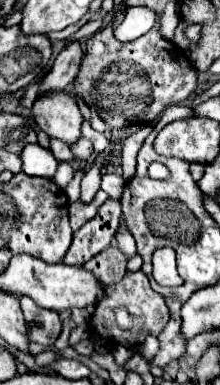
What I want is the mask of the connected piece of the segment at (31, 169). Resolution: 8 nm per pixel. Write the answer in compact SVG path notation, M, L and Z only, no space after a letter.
M28 143L22 149L20 159L22 159L22 171L26 175L36 175L36 177L52 179L56 169L58 169L58 159L50 153L50 149L46 149L42 145Z

